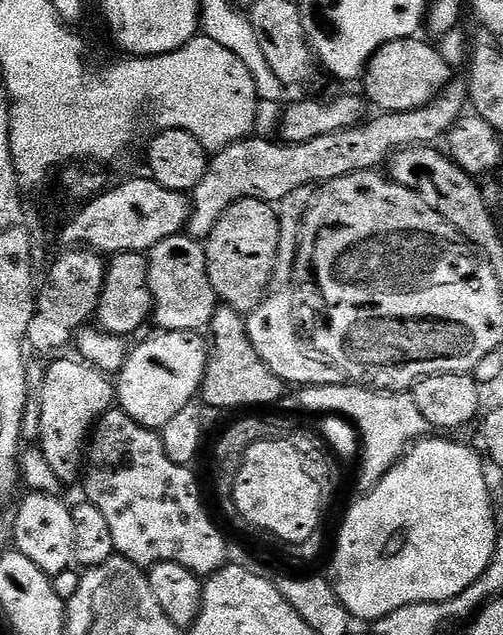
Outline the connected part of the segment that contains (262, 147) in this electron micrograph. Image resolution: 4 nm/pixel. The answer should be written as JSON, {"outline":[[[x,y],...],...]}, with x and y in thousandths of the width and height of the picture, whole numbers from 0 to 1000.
{"outline":[[[899,126],[883,135],[877,146],[859,161],[837,170],[795,180],[761,176],[751,181],[755,186],[742,187],[744,184],[740,184],[716,197],[678,208],[654,208],[654,214],[630,214],[630,220],[614,220],[606,227],[565,227],[561,222],[541,220],[537,216],[493,214],[481,217],[479,222],[455,227],[445,236],[425,238],[417,244],[408,277],[400,277],[400,290],[392,290],[376,306],[380,339],[368,357],[370,367],[378,369],[382,375],[410,378],[423,365],[423,359],[431,359],[435,342],[479,315],[501,312],[553,321],[567,309],[575,309],[575,302],[590,302],[608,293],[624,294],[628,290],[670,283],[678,277],[746,268],[759,255],[763,260],[787,236],[803,236],[807,230],[845,230],[865,227],[871,217],[873,222],[887,219],[907,192],[922,184],[928,165],[926,134],[918,128]]]}

